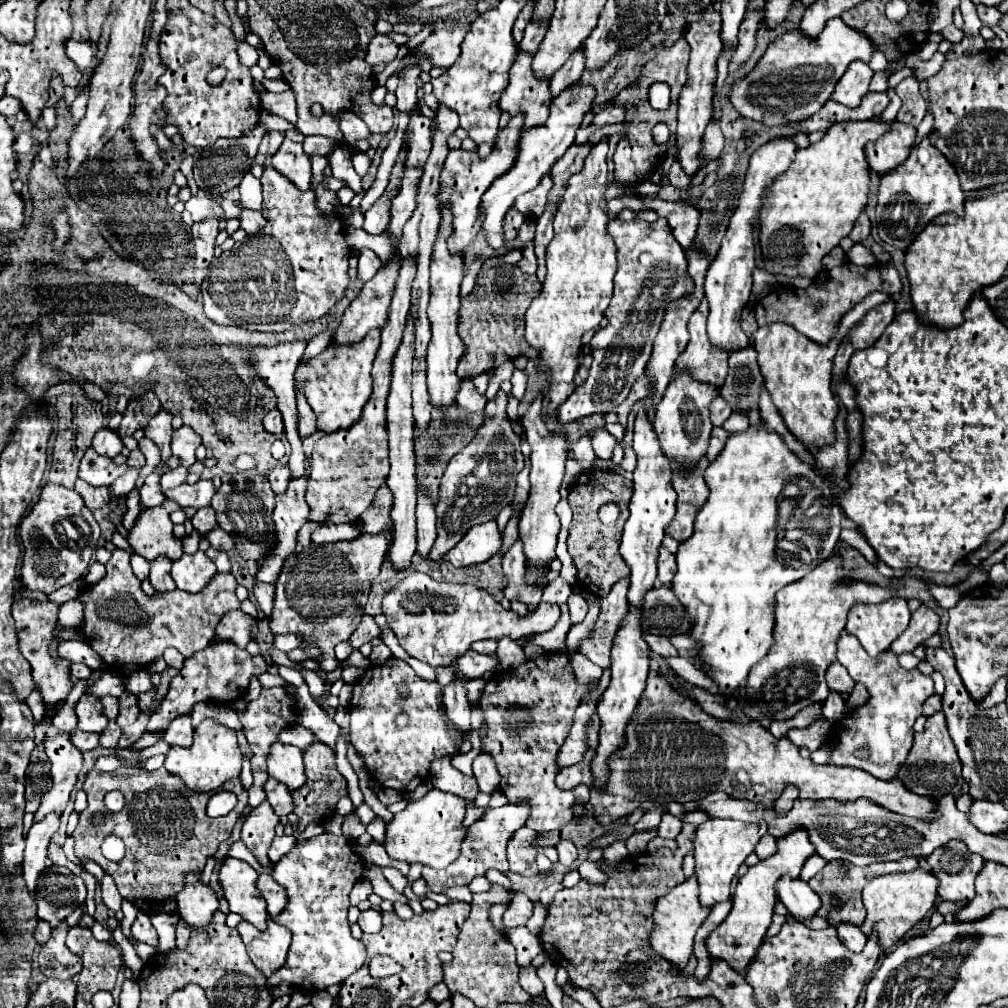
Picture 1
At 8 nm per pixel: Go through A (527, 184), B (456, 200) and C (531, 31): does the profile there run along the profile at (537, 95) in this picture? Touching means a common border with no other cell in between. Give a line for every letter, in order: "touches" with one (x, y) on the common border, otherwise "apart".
A: touches (543, 122)
B: touches (522, 121)
C: touches (525, 53)

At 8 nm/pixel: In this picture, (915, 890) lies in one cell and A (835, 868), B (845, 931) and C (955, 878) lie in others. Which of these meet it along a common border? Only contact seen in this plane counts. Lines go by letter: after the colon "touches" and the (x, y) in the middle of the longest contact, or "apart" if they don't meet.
A: touches (880, 875)
B: touches (862, 931)
C: touches (938, 881)

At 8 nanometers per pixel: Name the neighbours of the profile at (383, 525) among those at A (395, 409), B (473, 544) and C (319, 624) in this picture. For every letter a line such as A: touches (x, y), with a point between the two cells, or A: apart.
A: touches (389, 508)
B: apart
C: touches (377, 533)

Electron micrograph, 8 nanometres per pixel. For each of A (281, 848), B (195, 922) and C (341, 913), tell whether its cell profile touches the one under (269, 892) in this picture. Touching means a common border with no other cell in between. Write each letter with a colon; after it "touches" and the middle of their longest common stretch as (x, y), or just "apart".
A: apart
B: apart
C: touches (286, 896)

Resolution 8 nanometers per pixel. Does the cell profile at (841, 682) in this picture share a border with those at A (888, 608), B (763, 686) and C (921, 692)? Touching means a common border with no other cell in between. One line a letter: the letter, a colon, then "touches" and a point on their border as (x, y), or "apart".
A: apart
B: touches (825, 674)
C: touches (847, 670)

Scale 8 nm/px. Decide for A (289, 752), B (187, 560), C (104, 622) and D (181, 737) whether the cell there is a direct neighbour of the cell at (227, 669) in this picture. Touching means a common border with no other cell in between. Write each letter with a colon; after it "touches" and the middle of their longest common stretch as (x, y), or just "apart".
A: apart
B: apart
C: touches (200, 649)
D: touches (173, 720)

